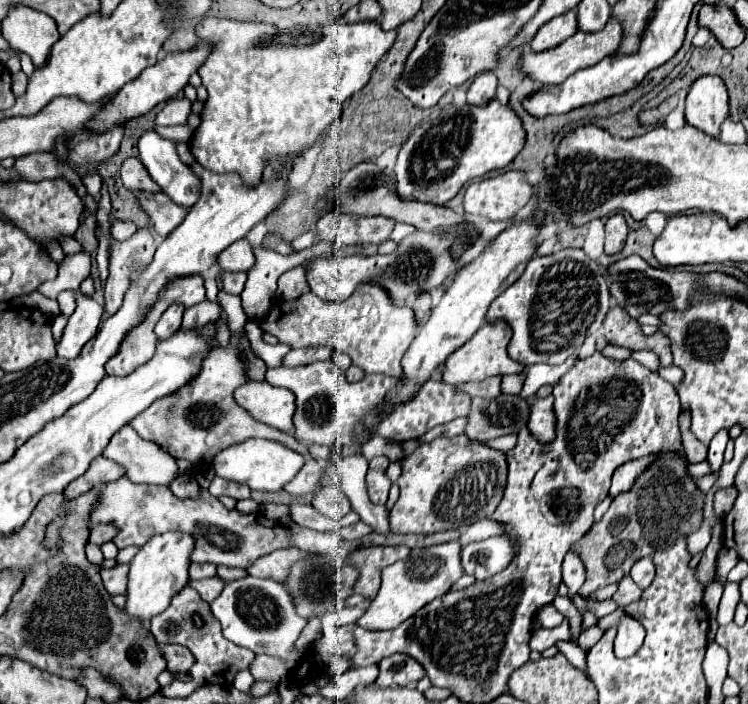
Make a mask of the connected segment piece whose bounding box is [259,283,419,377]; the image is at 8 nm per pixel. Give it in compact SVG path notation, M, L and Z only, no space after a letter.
M359 283L355 293L345 301L321 301L311 291L299 299L277 301L267 317L259 321L265 333L275 335L281 343L297 347L327 345L333 351L347 353L365 373L403 375L401 359L419 331L419 323L409 305L395 305L389 291L377 283Z

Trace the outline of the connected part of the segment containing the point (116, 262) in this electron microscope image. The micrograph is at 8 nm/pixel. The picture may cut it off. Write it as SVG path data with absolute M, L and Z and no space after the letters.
M149 227L137 229L135 235L123 243L113 241L109 277L105 283L105 313L115 315L123 305L125 291L129 289L129 275L141 267L147 267L157 251L155 233Z

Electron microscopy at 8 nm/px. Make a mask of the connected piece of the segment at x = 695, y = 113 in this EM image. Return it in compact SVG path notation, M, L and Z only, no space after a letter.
M703 75L689 87L685 101L685 117L689 125L715 137L727 111L727 89L721 77Z

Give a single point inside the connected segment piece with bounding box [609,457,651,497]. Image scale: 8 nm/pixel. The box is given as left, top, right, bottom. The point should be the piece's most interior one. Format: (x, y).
(623, 478)

